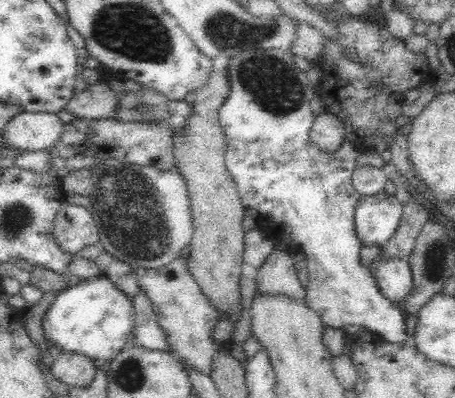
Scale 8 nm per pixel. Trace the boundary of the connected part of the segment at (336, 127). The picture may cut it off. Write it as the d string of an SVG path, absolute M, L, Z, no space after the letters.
M325 110L325 112L314 117L309 138L312 144L320 149L320 152L336 152L346 139L344 125L336 115Z

